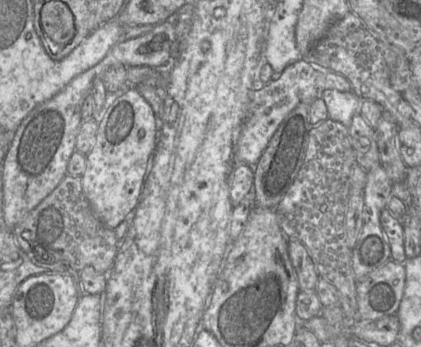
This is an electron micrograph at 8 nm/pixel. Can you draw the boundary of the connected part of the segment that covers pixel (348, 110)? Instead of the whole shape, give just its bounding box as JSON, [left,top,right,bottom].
[321,89,361,128]

